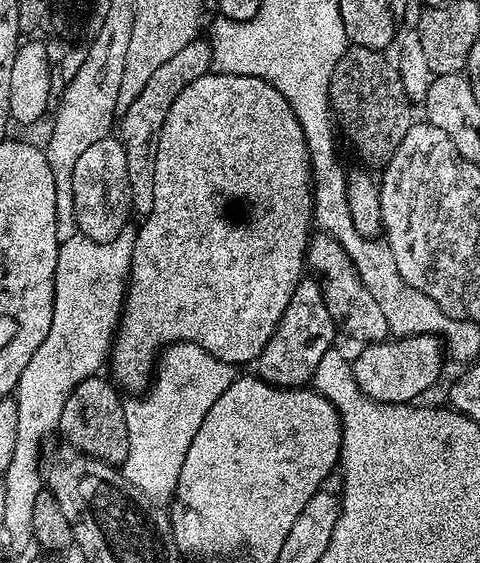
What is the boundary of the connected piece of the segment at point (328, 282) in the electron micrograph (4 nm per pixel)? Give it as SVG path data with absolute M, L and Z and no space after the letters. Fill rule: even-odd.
M322 230L318 231L310 239L309 249L305 251L305 262L308 271L323 282L327 310L331 310L331 318L342 333L350 332L355 339L361 340L360 342L380 342L390 339L391 333L383 309L375 303L371 290L363 286L363 278L359 278L347 250L339 246L334 236L329 236Z

